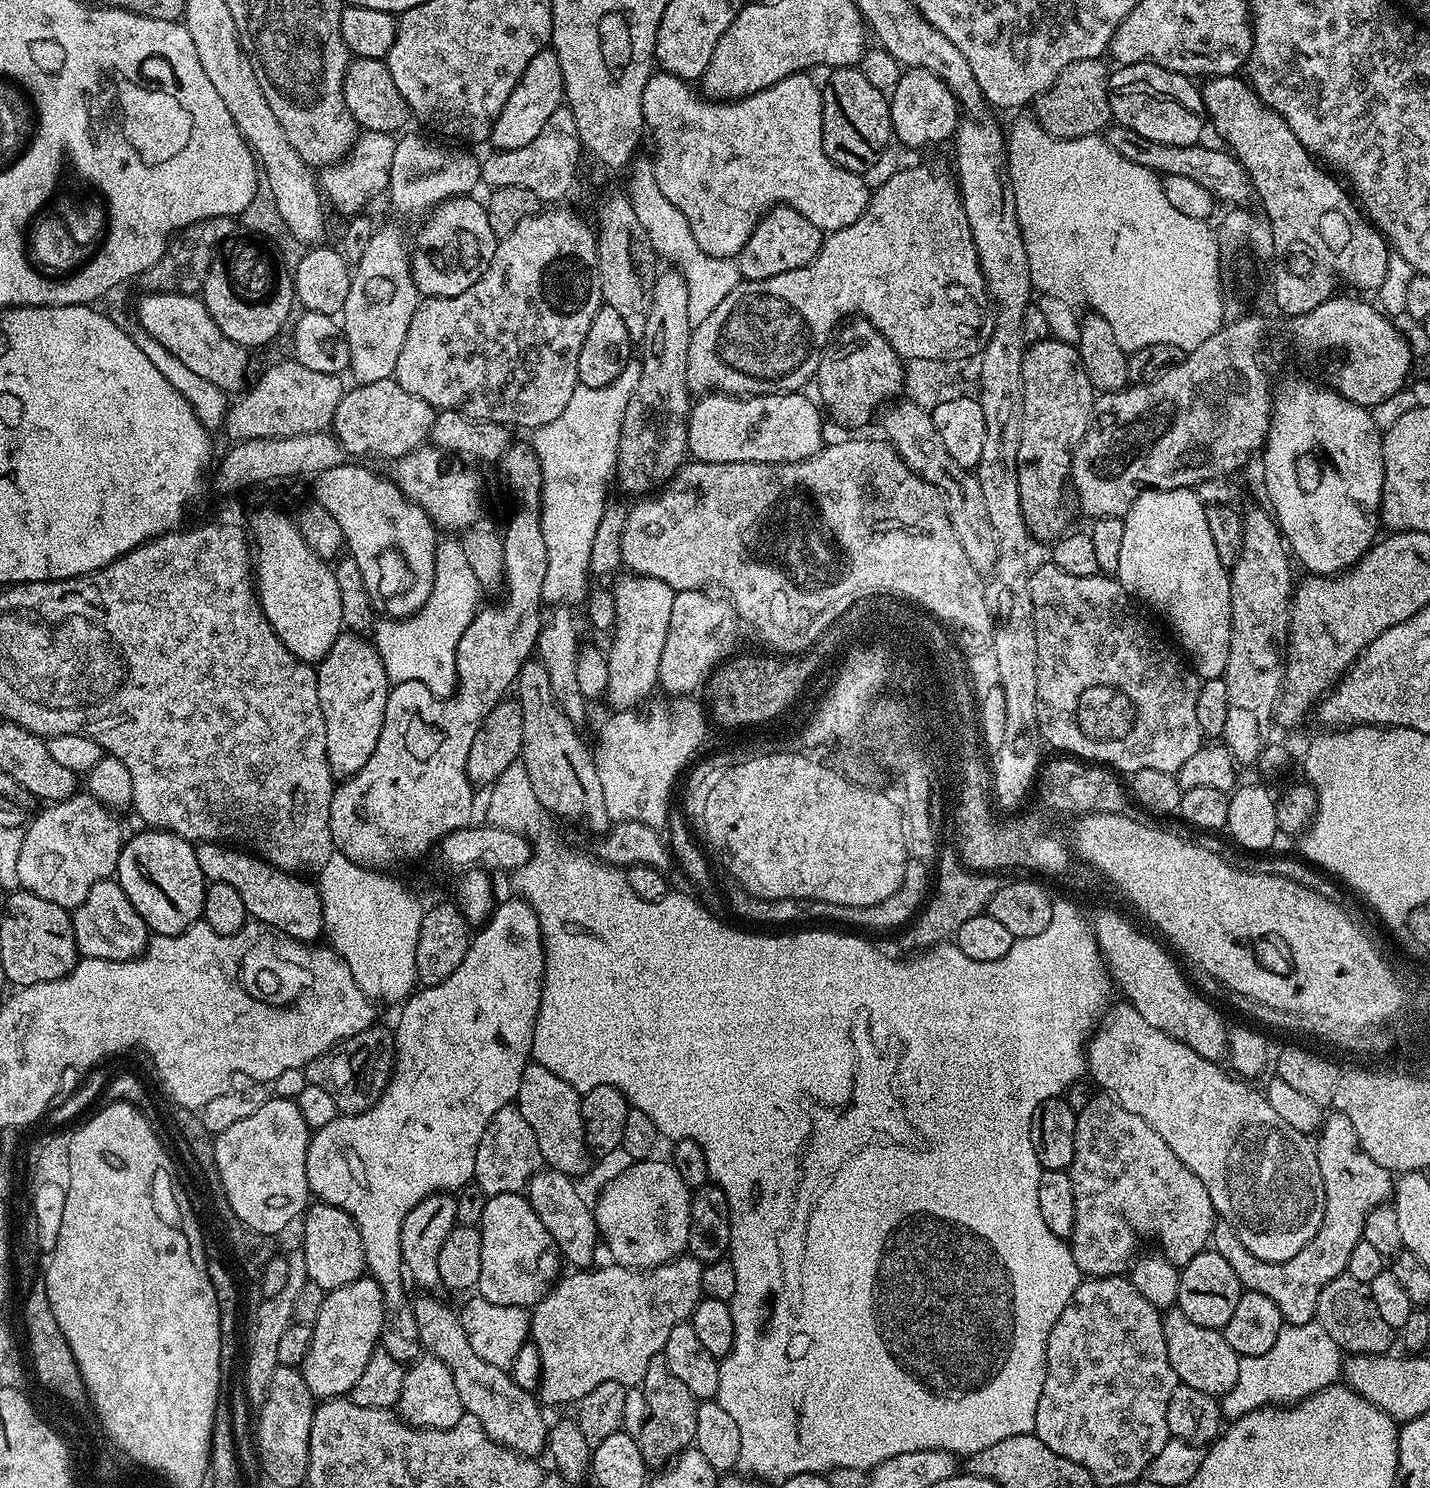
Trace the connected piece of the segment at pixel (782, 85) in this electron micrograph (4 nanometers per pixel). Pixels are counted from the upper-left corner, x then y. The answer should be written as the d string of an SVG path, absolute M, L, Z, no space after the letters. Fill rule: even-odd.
M657 71L646 82L646 90L642 94L642 114L644 115L645 129L652 132L652 140L656 143L656 156L654 155L654 178L658 182L658 190L666 194L669 202L674 202L682 214L686 214L686 222L690 222L690 230L694 234L694 242L706 254L714 258L726 258L731 260L739 257L741 250L746 246L756 223L764 217L764 213L770 208L777 206L787 206L798 210L802 218L806 218L814 227L820 229L821 233L836 232L840 228L850 226L862 218L862 214L868 205L870 189L868 183L864 181L863 175L858 172L848 172L840 168L827 156L823 149L823 94L819 83L817 85L811 80L811 75L797 74L782 78L777 84L771 84L768 88L763 88L761 92L751 92L748 96L741 96L739 100L729 100L727 102L717 102L705 98L699 91L696 92L691 83L679 80L676 76L671 76L668 72Z

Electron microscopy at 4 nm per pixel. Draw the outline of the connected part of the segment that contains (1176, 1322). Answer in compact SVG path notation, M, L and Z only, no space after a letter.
M1168 1310L1163 1313L1164 1337L1170 1366L1174 1366L1176 1379L1194 1390L1202 1390L1208 1396L1224 1397L1238 1379L1238 1366L1241 1356L1226 1342L1223 1331L1198 1326L1190 1322L1186 1314L1179 1310Z

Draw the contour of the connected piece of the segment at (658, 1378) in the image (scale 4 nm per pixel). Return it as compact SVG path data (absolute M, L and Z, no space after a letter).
M661 1354L650 1358L650 1366L646 1366L644 1383L648 1417L638 1437L642 1458L649 1469L660 1470L676 1459L681 1452L693 1447L696 1438L696 1406L697 1398L686 1390L684 1383L674 1374L670 1374L670 1366Z

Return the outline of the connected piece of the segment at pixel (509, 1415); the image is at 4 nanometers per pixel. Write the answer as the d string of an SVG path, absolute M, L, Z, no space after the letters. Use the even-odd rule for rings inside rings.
M420 1294L420 1297L412 1300L412 1313L414 1322L418 1322L423 1351L448 1364L450 1374L454 1374L454 1384L458 1386L458 1396L462 1398L465 1413L476 1416L478 1422L482 1422L488 1439L503 1444L521 1456L539 1457L539 1452L543 1453L548 1443L550 1424L544 1421L540 1413L541 1405L537 1397L529 1389L518 1386L505 1369L490 1366L486 1358L478 1358L470 1346L470 1338L466 1338L466 1330L462 1330L457 1309L432 1296L435 1295Z

